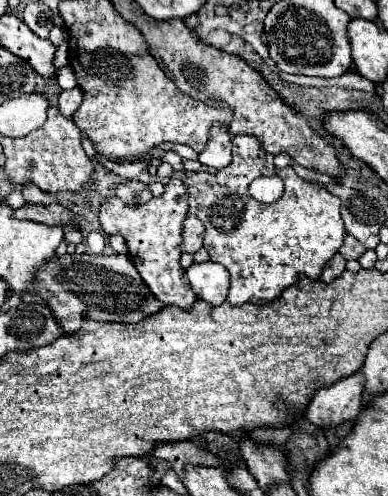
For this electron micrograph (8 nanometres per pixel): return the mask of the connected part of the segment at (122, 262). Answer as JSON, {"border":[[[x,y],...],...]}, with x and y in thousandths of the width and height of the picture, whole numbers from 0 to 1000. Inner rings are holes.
{"border":[[[173,510],[162,518],[131,522],[131,530],[106,538],[106,546],[95,550],[95,567],[101,571],[95,571],[90,591],[59,595],[59,607],[121,611],[131,631],[147,639],[157,659],[173,663],[173,671],[193,671],[214,655],[214,647],[224,647],[224,643],[255,647],[255,651],[343,655],[394,631],[410,631],[425,619],[415,607],[405,607],[405,599],[394,599],[389,583],[379,583],[379,575],[369,575],[369,563],[358,558],[348,534],[338,534],[338,522],[327,514],[276,514],[271,518],[271,514],[229,514],[229,510],[209,510],[209,514]]]}

